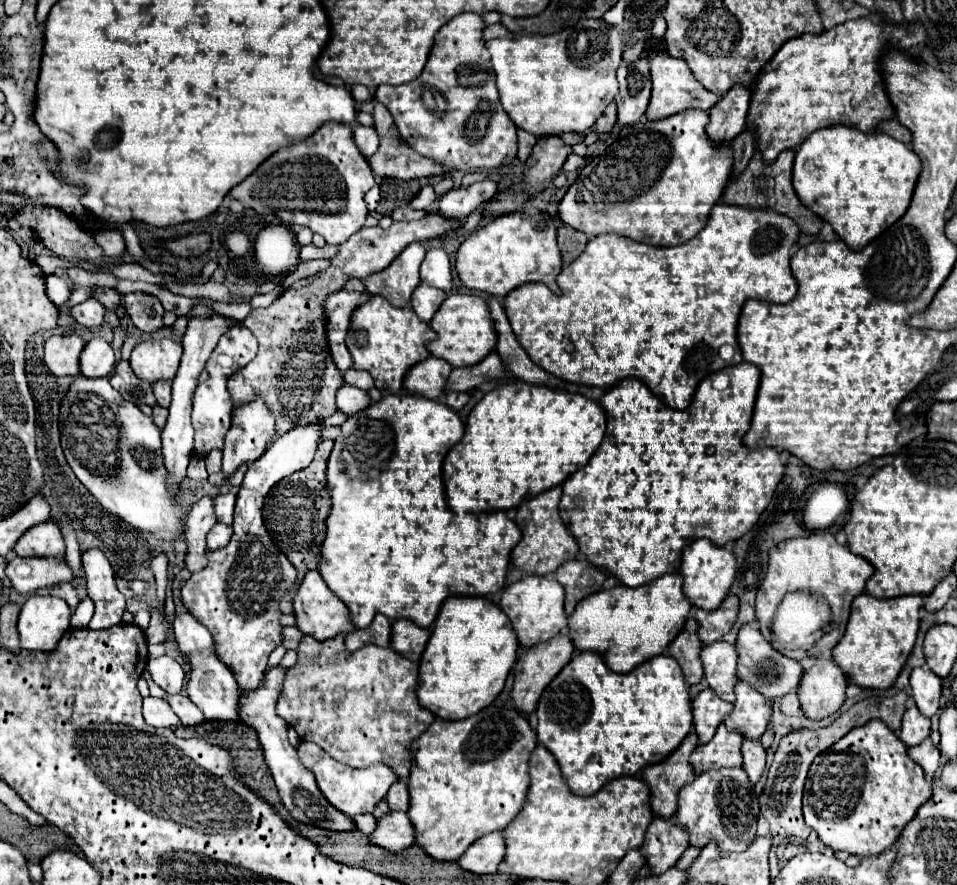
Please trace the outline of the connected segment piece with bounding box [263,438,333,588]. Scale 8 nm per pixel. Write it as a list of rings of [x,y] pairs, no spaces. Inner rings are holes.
[[[323,438],[319,442],[313,462],[305,470],[299,470],[293,476],[279,480],[269,490],[269,496],[265,498],[265,508],[263,508],[265,528],[271,540],[277,544],[277,548],[295,566],[297,570],[295,588],[299,588],[299,582],[303,580],[305,572],[317,568],[321,558],[321,544],[325,540],[325,520],[331,512],[329,490],[325,486],[325,470],[327,470],[327,458],[331,454],[331,448],[333,448],[333,440]]]

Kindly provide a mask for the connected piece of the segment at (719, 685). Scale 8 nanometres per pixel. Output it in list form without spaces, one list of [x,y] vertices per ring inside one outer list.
[[[713,642],[709,646],[703,646],[701,650],[701,664],[705,678],[709,682],[709,688],[717,692],[727,702],[735,700],[733,688],[739,682],[735,676],[737,668],[737,652],[733,644],[727,642]]]

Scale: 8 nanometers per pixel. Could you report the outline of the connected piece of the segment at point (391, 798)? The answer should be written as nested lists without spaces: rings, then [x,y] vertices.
[[[397,780],[397,782],[389,788],[385,800],[387,800],[387,804],[389,804],[391,810],[403,810],[403,812],[405,812],[405,810],[409,808],[409,792],[407,792],[407,784],[405,784],[403,780]]]

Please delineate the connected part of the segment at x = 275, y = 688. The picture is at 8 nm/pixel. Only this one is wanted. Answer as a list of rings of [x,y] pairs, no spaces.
[[[277,666],[267,672],[267,686],[257,688],[255,694],[245,694],[245,692],[239,694],[241,696],[239,718],[257,732],[259,742],[265,752],[265,760],[275,778],[275,786],[279,790],[281,802],[297,822],[313,824],[317,828],[327,828],[327,830],[339,830],[339,832],[353,830],[355,824],[325,800],[325,796],[319,792],[319,788],[315,784],[315,776],[307,768],[301,766],[299,758],[297,758],[297,750],[287,742],[287,722],[275,714],[275,704],[277,704],[279,692],[281,692],[283,678],[285,678],[285,670],[281,670]]]

